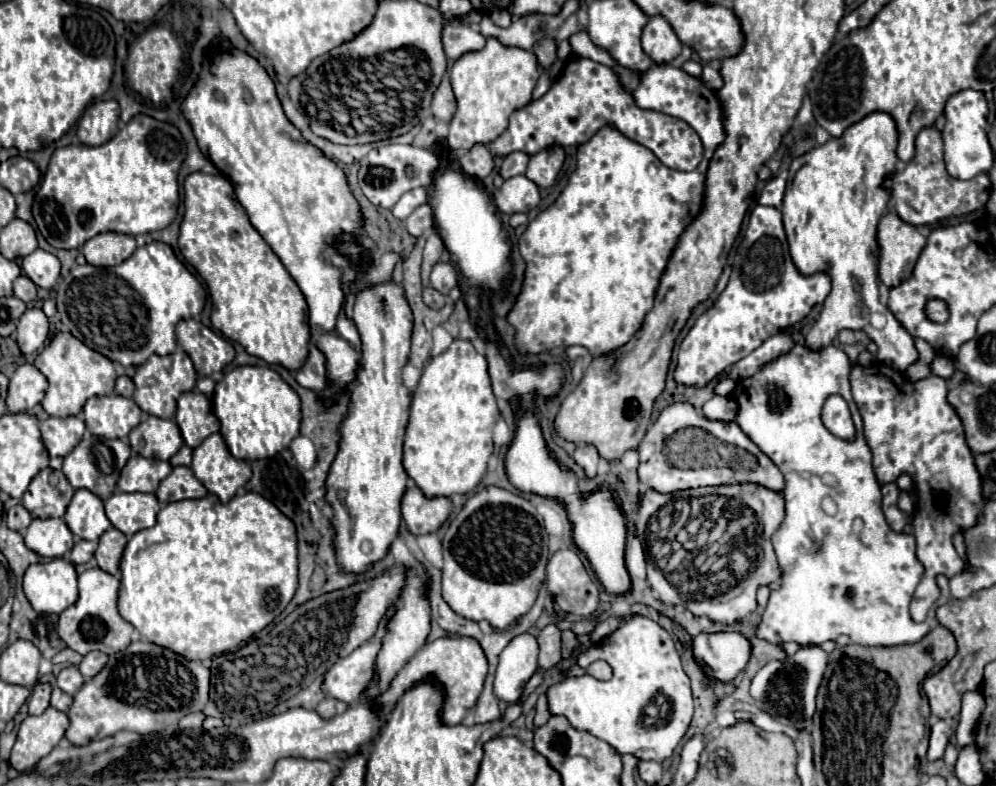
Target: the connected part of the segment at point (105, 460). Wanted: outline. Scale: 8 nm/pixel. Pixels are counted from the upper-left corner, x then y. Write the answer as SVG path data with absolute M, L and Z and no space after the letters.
M85 433L83 441L63 461L63 473L67 475L69 483L75 489L89 489L91 493L95 493L99 499L105 501L107 497L111 497L115 493L119 473L129 457L131 457L131 447L127 441L101 439L101 437L93 437L89 433Z

